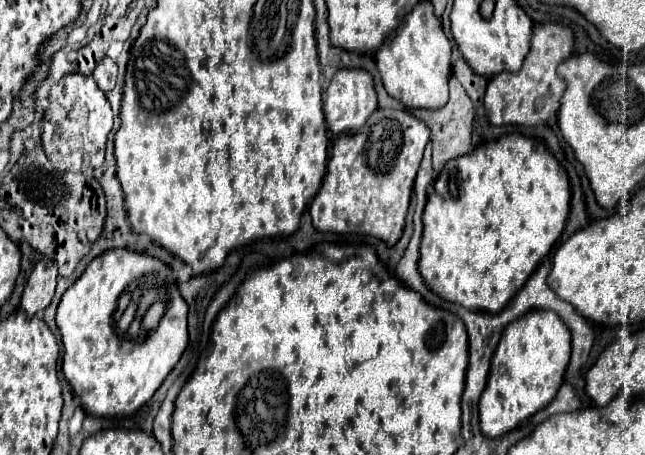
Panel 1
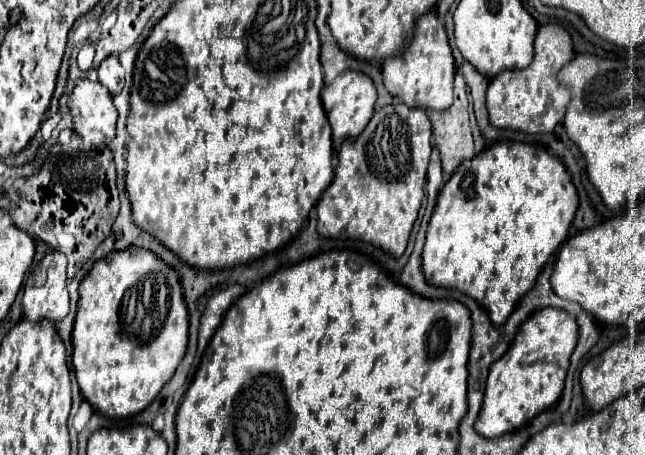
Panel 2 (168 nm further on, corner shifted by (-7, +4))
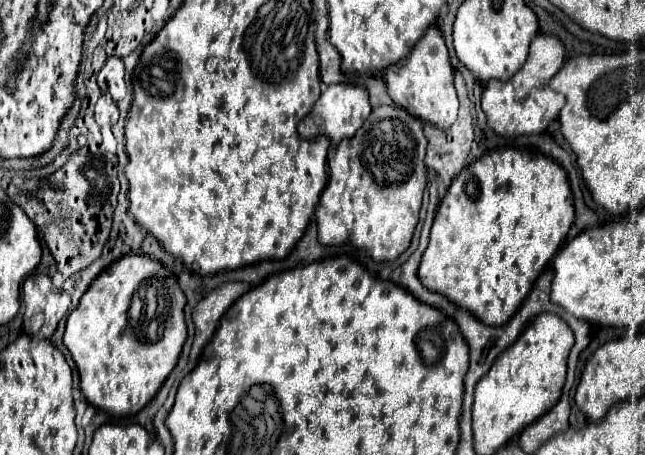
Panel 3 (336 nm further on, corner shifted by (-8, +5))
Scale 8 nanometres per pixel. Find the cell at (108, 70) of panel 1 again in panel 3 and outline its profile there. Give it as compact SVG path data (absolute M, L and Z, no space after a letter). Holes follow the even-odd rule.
M109 58L101 72L97 74L97 84L103 94L111 94L115 102L119 102L127 90L125 90L125 80L123 80L123 62L121 58Z

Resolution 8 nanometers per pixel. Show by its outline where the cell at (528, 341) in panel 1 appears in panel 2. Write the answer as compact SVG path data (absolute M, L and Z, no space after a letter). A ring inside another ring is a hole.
M540 309L528 317L510 349L492 367L484 391L484 405L476 421L476 431L488 439L516 431L538 413L556 405L562 395L570 355L578 345L578 323L562 309Z

